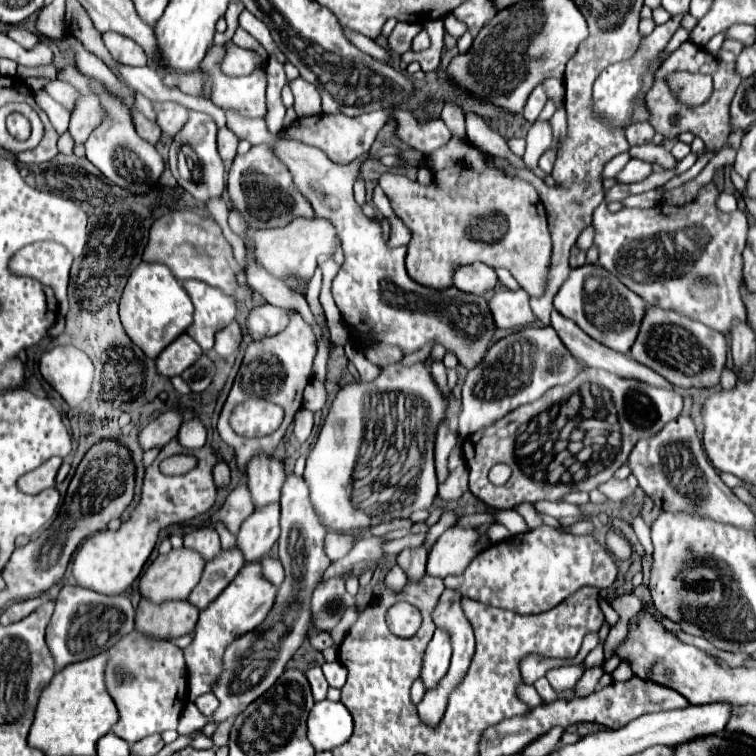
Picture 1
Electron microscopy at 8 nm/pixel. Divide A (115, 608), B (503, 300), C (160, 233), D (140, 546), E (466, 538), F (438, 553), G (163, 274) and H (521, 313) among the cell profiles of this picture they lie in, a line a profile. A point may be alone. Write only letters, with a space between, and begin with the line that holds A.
A
B H
C
D
E F
G

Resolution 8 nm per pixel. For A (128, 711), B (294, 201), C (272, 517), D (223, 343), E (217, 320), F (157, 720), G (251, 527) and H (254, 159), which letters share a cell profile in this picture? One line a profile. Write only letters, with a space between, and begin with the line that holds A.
A F
B H
C G
D
E

